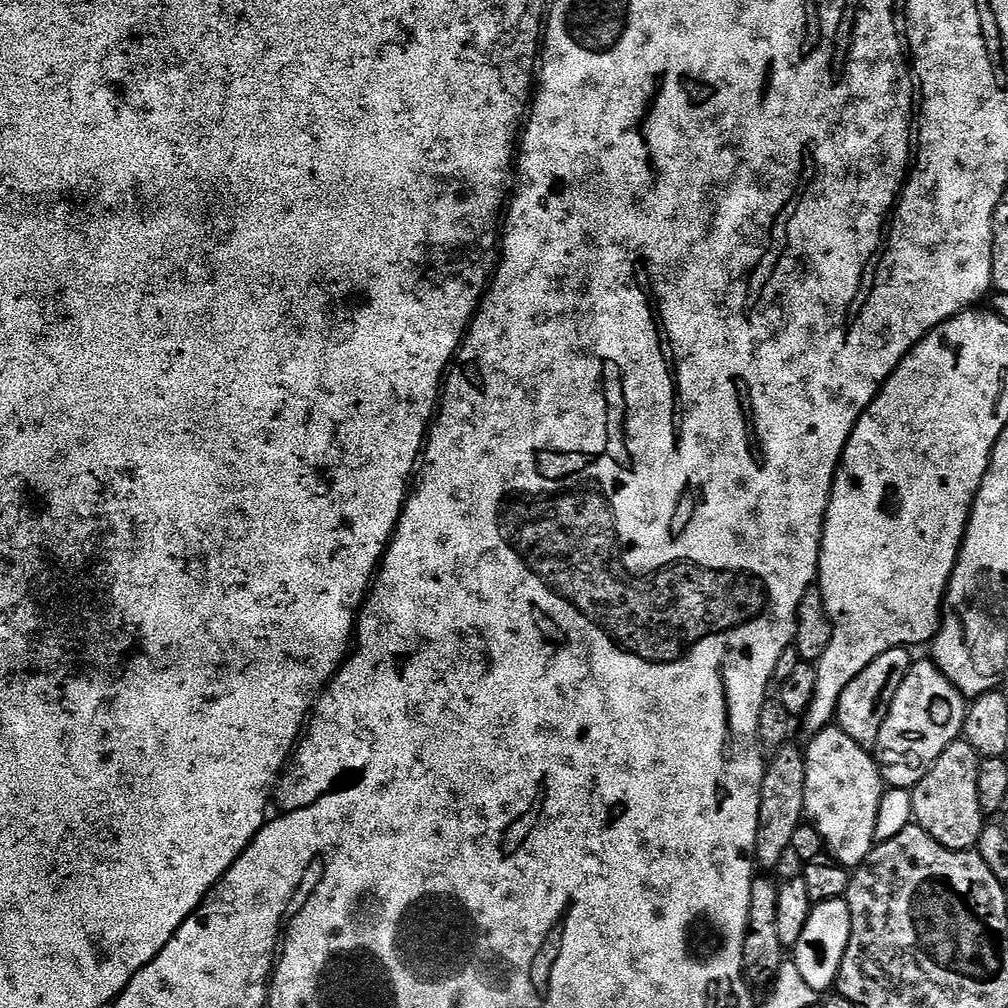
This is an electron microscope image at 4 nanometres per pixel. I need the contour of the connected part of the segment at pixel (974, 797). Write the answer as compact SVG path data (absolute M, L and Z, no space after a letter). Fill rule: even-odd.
M963 738L956 740L942 754L938 754L938 762L930 766L926 778L911 789L912 819L920 825L934 842L946 846L955 852L966 852L975 849L978 838L982 834L986 817L978 802L978 770L980 757Z

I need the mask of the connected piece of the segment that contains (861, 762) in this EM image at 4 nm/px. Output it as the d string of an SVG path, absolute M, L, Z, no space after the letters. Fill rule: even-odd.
M838 726L823 728L806 744L806 802L807 819L823 838L831 859L854 870L872 853L876 839L878 806L886 785L873 753L863 748L850 734Z

